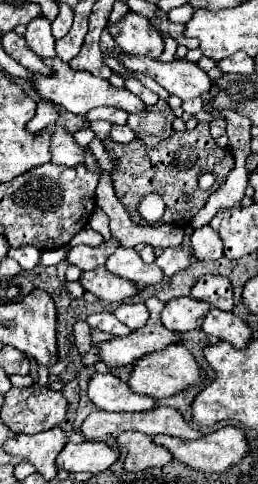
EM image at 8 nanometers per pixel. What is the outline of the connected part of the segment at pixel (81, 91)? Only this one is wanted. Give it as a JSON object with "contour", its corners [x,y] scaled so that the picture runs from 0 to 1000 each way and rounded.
{"contour":[[[171,120],[171,132],[194,132],[194,140],[209,140],[209,149],[194,149],[194,157],[124,153],[124,161],[109,165],[109,174],[124,178],[124,186],[163,207],[233,215],[264,231],[287,231],[287,236],[318,236],[326,240],[341,227],[357,227],[372,219],[442,219],[442,223],[465,223],[481,231],[550,231],[550,227],[566,227],[566,215],[527,194],[512,194],[488,182],[442,182],[403,161],[380,161],[380,157],[364,157],[349,149],[295,149],[256,128],[240,128],[225,120]]]}

